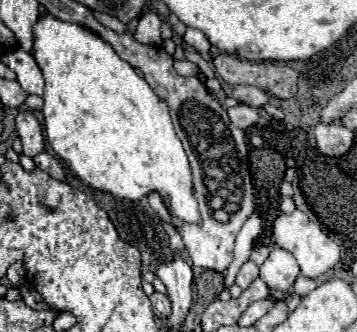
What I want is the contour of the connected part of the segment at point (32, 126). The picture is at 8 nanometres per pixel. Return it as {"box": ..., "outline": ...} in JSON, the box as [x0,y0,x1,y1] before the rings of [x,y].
{"box":[16,111,44,157],"outline":[[[20,111],[16,115],[16,129],[18,129],[18,137],[24,147],[24,151],[22,151],[24,155],[34,157],[36,153],[40,153],[44,149],[42,127],[32,111]]]}

